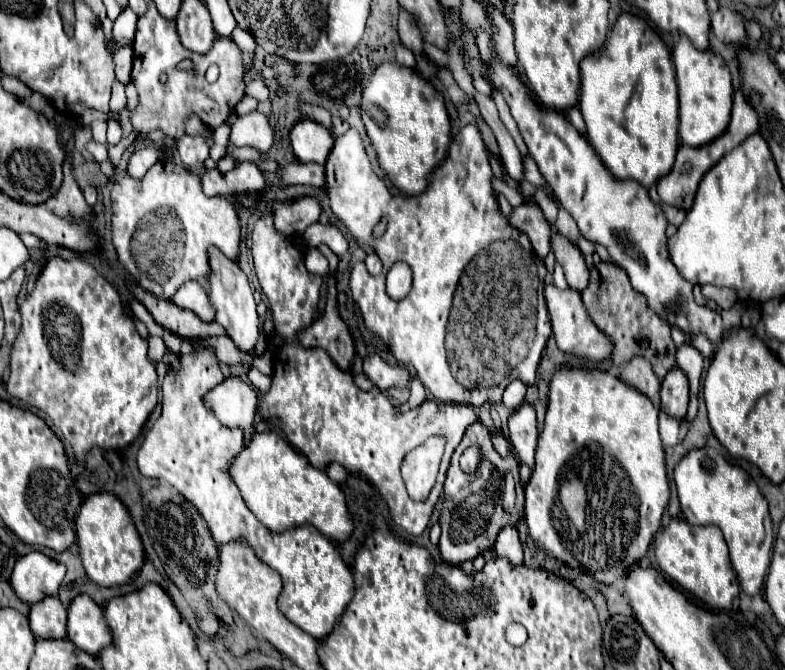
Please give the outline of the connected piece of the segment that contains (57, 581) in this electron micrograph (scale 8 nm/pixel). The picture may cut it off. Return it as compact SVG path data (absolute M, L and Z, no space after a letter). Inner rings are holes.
M31 552L15 562L11 574L11 588L27 602L35 604L45 596L55 596L65 578L65 566L51 560L43 552Z

